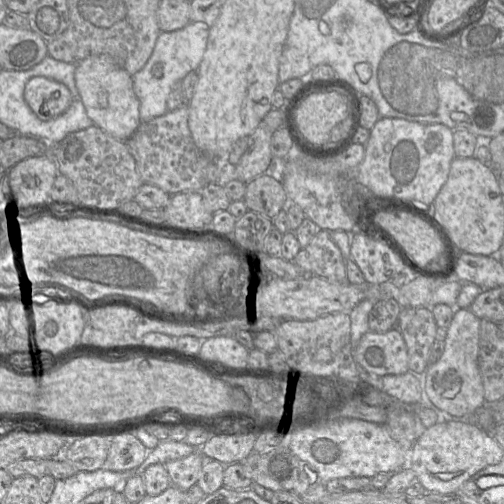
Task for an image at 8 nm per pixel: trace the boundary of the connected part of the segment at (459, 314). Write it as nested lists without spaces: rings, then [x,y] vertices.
[[[469,308],[455,309],[448,328],[445,349],[441,358],[425,371],[425,393],[434,409],[454,418],[469,418],[485,407],[484,387],[478,366],[480,323]]]

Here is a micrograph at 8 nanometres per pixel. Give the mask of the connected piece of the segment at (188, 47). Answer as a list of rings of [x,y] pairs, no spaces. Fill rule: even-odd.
[[[194,22],[178,30],[160,32],[147,63],[132,76],[134,92],[140,101],[141,122],[162,116],[168,111],[167,97],[172,86],[182,81],[190,71],[197,71],[206,50],[209,30],[210,27],[204,22]]]

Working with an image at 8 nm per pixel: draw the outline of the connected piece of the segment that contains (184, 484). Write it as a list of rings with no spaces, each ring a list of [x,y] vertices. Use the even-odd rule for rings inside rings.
[[[198,449],[185,458],[163,464],[170,476],[170,485],[186,492],[197,483],[205,460]]]

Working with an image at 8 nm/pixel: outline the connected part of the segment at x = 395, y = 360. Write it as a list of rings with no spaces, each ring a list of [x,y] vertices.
[[[396,326],[385,333],[368,331],[354,347],[353,357],[358,365],[378,376],[409,371],[407,346]]]

